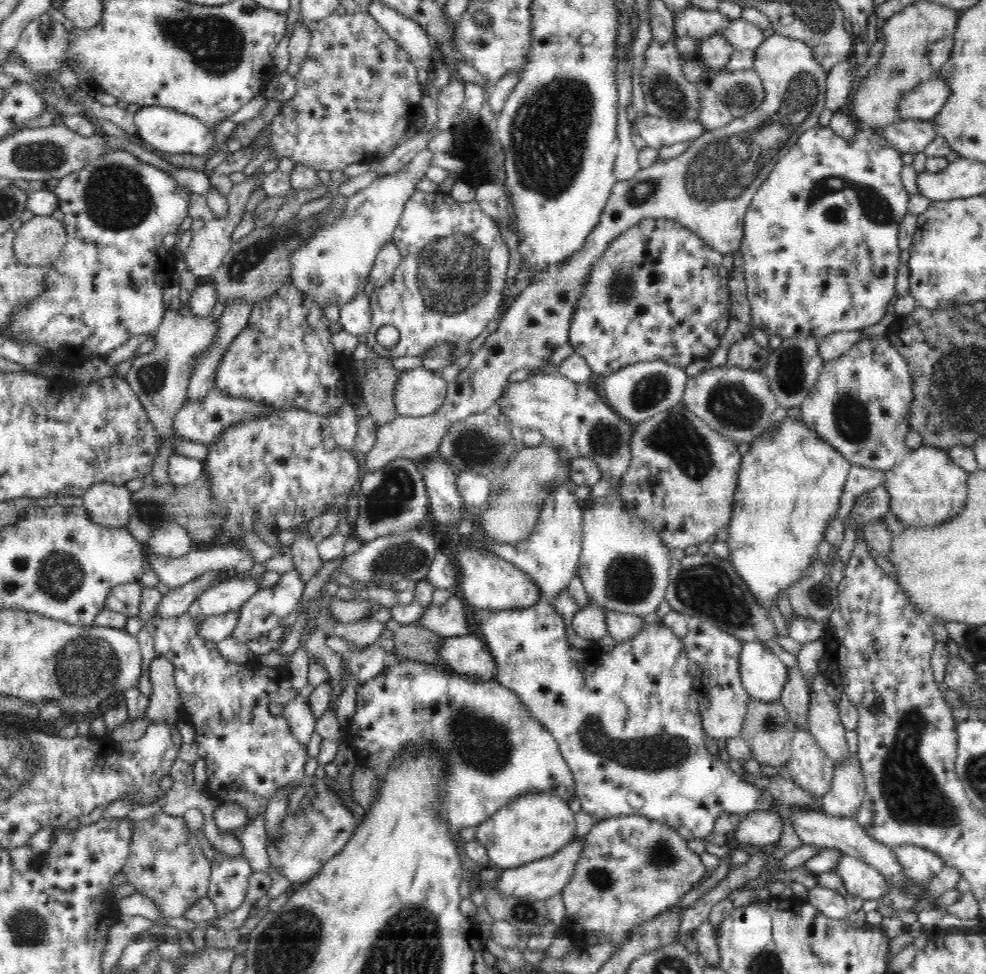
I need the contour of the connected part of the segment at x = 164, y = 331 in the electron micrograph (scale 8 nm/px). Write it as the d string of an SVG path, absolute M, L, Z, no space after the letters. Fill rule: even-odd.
M168 308L160 326L153 335L156 343L154 350L131 361L126 382L140 399L149 421L161 438L161 447L157 452L151 470L152 478L160 485L173 486L168 474L170 440L174 434L173 418L176 411L186 400L189 376L195 367L195 360L203 355L212 342L216 340L218 319L209 316L180 315L178 309Z

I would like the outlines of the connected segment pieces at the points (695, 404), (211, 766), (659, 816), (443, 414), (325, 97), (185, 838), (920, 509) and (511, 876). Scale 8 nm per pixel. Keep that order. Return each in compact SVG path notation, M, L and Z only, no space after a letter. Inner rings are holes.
M724 365L723 367L710 367L702 370L696 376L688 377L682 401L692 413L710 425L714 431L728 437L734 442L750 443L761 437L771 428L772 412L778 406L775 396L769 387L768 379L763 371L753 371L738 368L738 366Z
M188 614L168 619L154 616L152 620L145 621L136 638L141 650L142 674L138 680L138 689L141 694L150 696L152 685L150 679L150 661L157 656L164 656L174 666L174 679L178 693L184 705L184 717L193 724L195 729L194 742L199 746L200 753L206 763L207 781L205 791L214 797L217 804L234 802L246 807L249 822L260 814L264 814L266 806L272 795L281 786L297 785L304 774L304 764L309 759L306 746L300 744L298 739L288 727L284 718L284 707L298 694L292 686L290 676L278 667L261 665L252 671L245 671L238 663L231 664L224 658L217 647L217 643L204 640L197 634L198 621L194 621Z
M542 600L536 602L530 608L514 608L514 610L504 610L504 612L472 608L470 612L475 632L487 644L488 650L492 653L495 660L496 669L498 669L496 681L501 686L506 686L509 690L514 691L520 697L520 701L526 706L526 710L530 711L532 716L540 721L540 724L544 725L544 728L556 739L559 751L568 763L573 779L575 780L575 794L581 802L581 810L587 812L593 821L600 822L616 816L644 816L648 820L656 820L672 827L684 840L688 841L692 840L692 838L702 838L705 840L710 832L714 832L714 821L722 813L737 813L741 815L755 811L777 813L778 805L776 805L776 799L768 798L758 787L747 783L745 780L742 781L740 776L737 776L728 764L724 763L718 755L711 754L704 745L704 740L707 736L704 734L698 699L696 692L694 692L695 686L693 685L693 677L690 673L689 658L682 638L677 637L670 627L662 623L646 624L637 636L627 641L617 642L609 654L610 666L604 666L602 660L600 660L600 664L594 666L594 672L586 678L586 658L582 660L583 650L574 647L568 642L568 637L566 637L568 629L565 626L564 620L552 605ZM628 794L638 794L640 798L644 798L644 804L640 808L634 808L626 799L628 798Z
M774 33L773 35L766 37L762 44L758 45L758 48L755 48L755 56L753 70L758 75L760 75L766 96L766 98L764 98L764 102L760 104L760 107L755 108L752 112L749 112L750 114L748 114L748 116L734 118L734 120L732 120L730 124L726 124L724 128L718 128L718 130L712 130L712 132L704 132L704 134L702 134L699 138L692 140L690 142L690 146L680 156L676 156L676 158L671 158L670 160L657 160L651 166L648 166L647 168L641 168L634 176L632 176L632 178L630 178L630 180L616 181L616 184L614 184L614 187L612 188L609 200L605 205L604 212L602 212L600 220L598 220L598 224L596 224L594 230L592 230L592 232L588 235L588 238L586 239L586 242L584 242L582 248L580 248L578 252L574 252L574 254L572 254L572 256L570 256L570 258L568 258L564 264L560 264L556 270L552 270L552 272L544 270L544 272L536 272L536 274L533 275L530 284L524 288L524 290L522 290L515 300L513 300L511 307L503 314L503 317L498 320L498 324L492 326L490 329L490 336L486 338L486 342L481 345L481 348L478 348L477 352L472 354L470 363L466 366L466 368L459 372L452 382L448 383L447 395L443 405L436 412L426 416L412 417L398 415L394 420L392 420L392 422L376 427L377 435L374 446L372 446L372 448L367 452L365 458L365 474L382 468L391 460L396 460L396 458L412 459L418 463L418 461L422 460L424 457L436 453L438 447L440 446L440 442L444 440L444 437L446 434L448 434L449 427L452 426L452 424L467 419L470 415L482 412L489 406L495 405L496 400L498 400L498 398L501 396L501 392L510 382L509 376L511 372L522 370L522 368L538 370L541 369L544 364L547 364L548 358L554 354L554 350L556 350L556 348L570 342L570 320L572 320L572 314L574 314L574 310L576 310L576 304L578 304L578 300L580 300L580 298L582 298L582 294L584 294L584 288L586 288L586 284L588 284L588 278L590 278L590 272L592 272L592 266L596 264L596 260L600 260L600 258L602 258L602 254L606 252L606 248L610 246L612 240L614 240L619 234L626 232L631 226L638 224L640 220L647 218L670 219L690 229L693 233L696 233L696 235L698 235L698 237L700 237L708 246L716 249L716 251L722 253L723 255L734 253L736 250L739 250L744 238L743 230L745 212L748 210L748 207L750 207L755 193L761 187L764 179L766 179L769 175L769 172L772 170L775 162L781 156L784 156L789 151L789 148L792 148L793 144L796 144L796 141L798 141L800 135L804 134L806 130L810 130L810 128L816 128L816 126L819 126L820 112L822 112L822 110L825 108L825 98L827 92L826 80L828 71L825 71L824 68L818 64L812 54L811 48L803 40L788 38L786 36L780 36Z
M365 9L355 12L354 14L338 15L336 12L330 14L326 18L318 21L317 28L311 32L311 43L309 44L308 57L301 64L300 72L296 74L297 80L297 92L295 96L288 102L283 103L282 109L279 114L274 118L274 121L270 124L271 136L269 142L266 144L259 144L253 142L250 147L250 153L252 158L256 156L256 152L259 148L272 145L275 148L275 156L278 161L282 156L290 158L294 165L298 163L306 163L308 167L312 167L314 171L326 170L332 174L340 174L349 164L362 164L371 163L376 159L376 155L381 152L390 151L396 145L398 145L398 138L400 138L400 132L396 130L396 124L398 118L404 118L408 116L410 112L414 112L414 108L420 104L425 92L425 88L417 80L417 69L413 66L411 58L404 47L400 46L375 20L374 17L368 13Z
M160 812L133 822L129 855L120 872L138 894L152 899L163 916L176 917L184 915L198 899L208 897L211 861L183 817Z
M922 445L912 449L885 471L884 486L890 495L889 512L905 527L940 526L964 510L968 472L957 465L944 449Z
M574 836L570 843L565 844L558 852L533 860L516 868L507 868L498 875L495 881L496 887L500 889L502 895L512 895L512 897L524 897L530 901L546 901L556 894L561 894L564 887L570 882L576 863L580 860L585 839L578 839Z

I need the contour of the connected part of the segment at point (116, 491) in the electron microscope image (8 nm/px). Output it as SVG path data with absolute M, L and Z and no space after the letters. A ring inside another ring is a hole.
M99 482L92 484L82 497L92 521L112 527L113 531L126 528L132 504L131 492L126 485Z

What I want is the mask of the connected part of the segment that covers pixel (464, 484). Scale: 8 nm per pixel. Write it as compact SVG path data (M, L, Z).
M463 470L455 474L458 492L462 500L466 503L466 508L470 506L478 510L480 506L488 503L491 494L491 480L486 475L474 473L472 470Z

